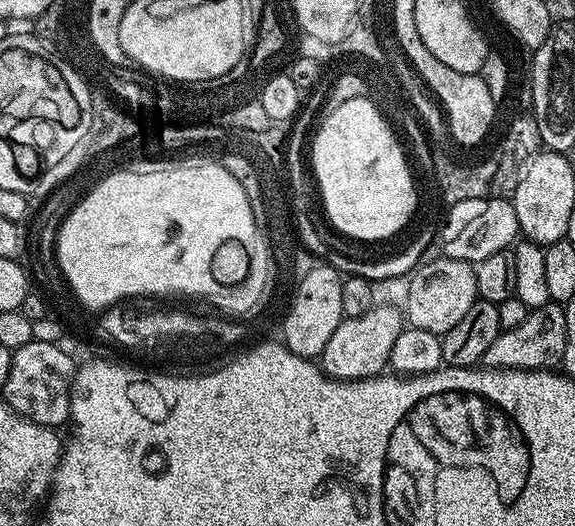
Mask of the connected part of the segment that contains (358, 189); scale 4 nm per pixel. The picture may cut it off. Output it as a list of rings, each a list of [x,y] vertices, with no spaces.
[[[364,97],[350,99],[330,116],[330,121],[317,126],[308,146],[309,168],[320,199],[322,195],[320,205],[324,210],[325,220],[346,237],[355,237],[358,241],[385,242],[386,236],[397,229],[409,214],[413,192],[403,156],[398,153],[397,146],[387,134],[383,123],[378,121],[378,114],[374,114],[370,105],[365,105]]]

